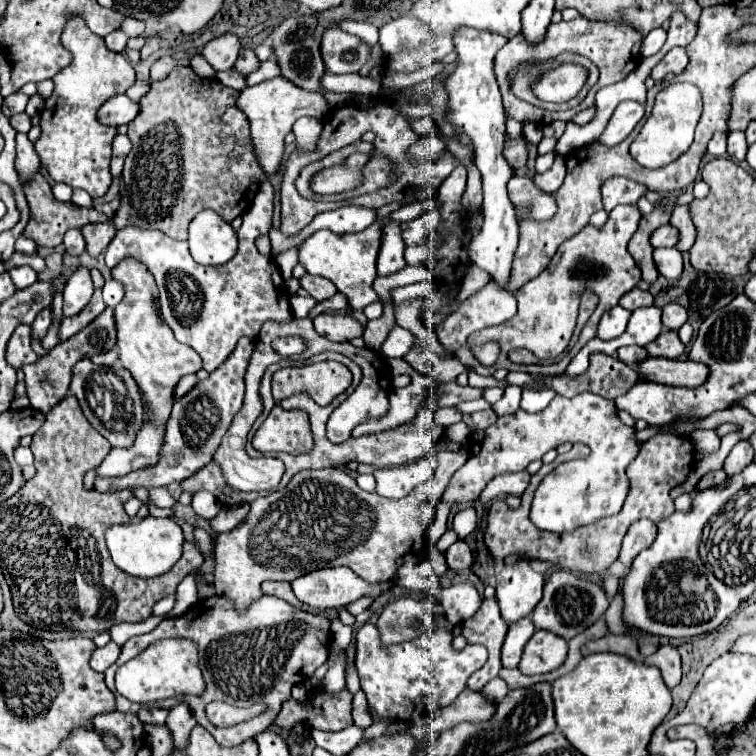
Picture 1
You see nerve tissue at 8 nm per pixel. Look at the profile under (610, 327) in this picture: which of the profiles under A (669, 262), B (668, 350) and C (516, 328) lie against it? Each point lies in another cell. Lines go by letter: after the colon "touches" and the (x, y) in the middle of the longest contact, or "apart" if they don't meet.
A: apart
B: apart
C: touches (602, 316)

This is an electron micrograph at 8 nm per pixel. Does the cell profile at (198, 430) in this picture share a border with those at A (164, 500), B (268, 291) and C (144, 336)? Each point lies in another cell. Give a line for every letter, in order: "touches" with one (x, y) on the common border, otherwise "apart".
A: touches (157, 486)
B: touches (232, 352)
C: touches (159, 451)

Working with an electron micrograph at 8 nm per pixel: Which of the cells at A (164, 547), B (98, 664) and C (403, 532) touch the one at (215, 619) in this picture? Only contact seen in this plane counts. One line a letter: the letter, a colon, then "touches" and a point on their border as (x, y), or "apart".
A: apart
B: touches (115, 661)
C: touches (235, 603)

